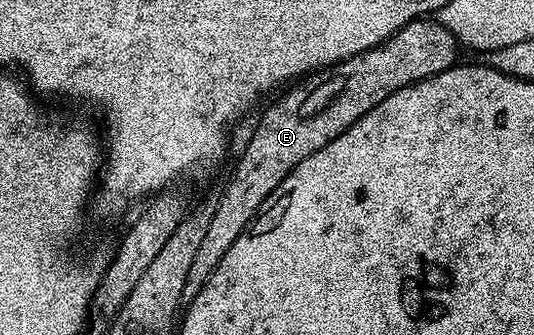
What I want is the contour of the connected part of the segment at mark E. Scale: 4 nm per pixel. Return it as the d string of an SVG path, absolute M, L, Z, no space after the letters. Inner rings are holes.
M428 16L417 18L394 32L394 36L390 36L382 44L331 67L332 86L336 91L332 94L331 84L324 82L313 92L312 98L316 102L328 102L332 98L332 102L326 103L317 114L311 114L312 102L304 90L296 90L293 94L286 95L281 102L274 103L261 116L244 155L237 160L236 171L233 172L224 195L215 199L216 207L214 216L210 216L210 228L206 228L202 244L198 244L194 264L190 264L186 288L182 288L184 299L190 300L206 284L212 270L218 268L230 244L234 244L236 237L248 227L266 196L270 196L270 192L278 188L280 181L298 163L346 132L350 124L354 124L367 110L386 100L386 96L398 92L398 88L406 88L457 65L456 49L456 37L440 21Z

